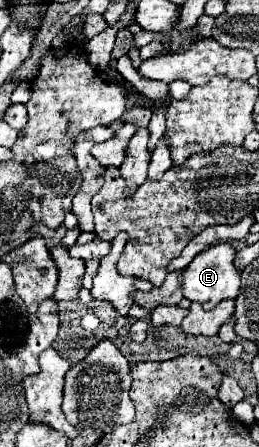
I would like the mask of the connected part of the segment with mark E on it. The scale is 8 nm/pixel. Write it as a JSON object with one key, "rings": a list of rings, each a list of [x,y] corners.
{"rings":[[[216,244],[200,252],[182,272],[180,288],[184,298],[188,298],[190,302],[202,304],[204,310],[212,310],[218,302],[226,298],[236,298],[240,292],[240,272],[234,266],[234,256],[236,256],[236,250],[230,244]]]}

